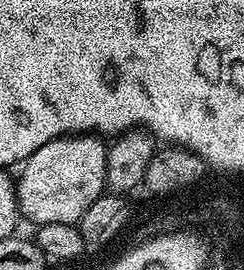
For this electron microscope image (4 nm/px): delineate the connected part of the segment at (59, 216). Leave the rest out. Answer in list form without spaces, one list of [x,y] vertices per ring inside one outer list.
[[[94,134],[61,136],[52,142],[44,142],[36,154],[32,154],[21,165],[16,176],[18,210],[34,226],[44,224],[77,225],[84,210],[96,202],[106,191],[105,139]]]

